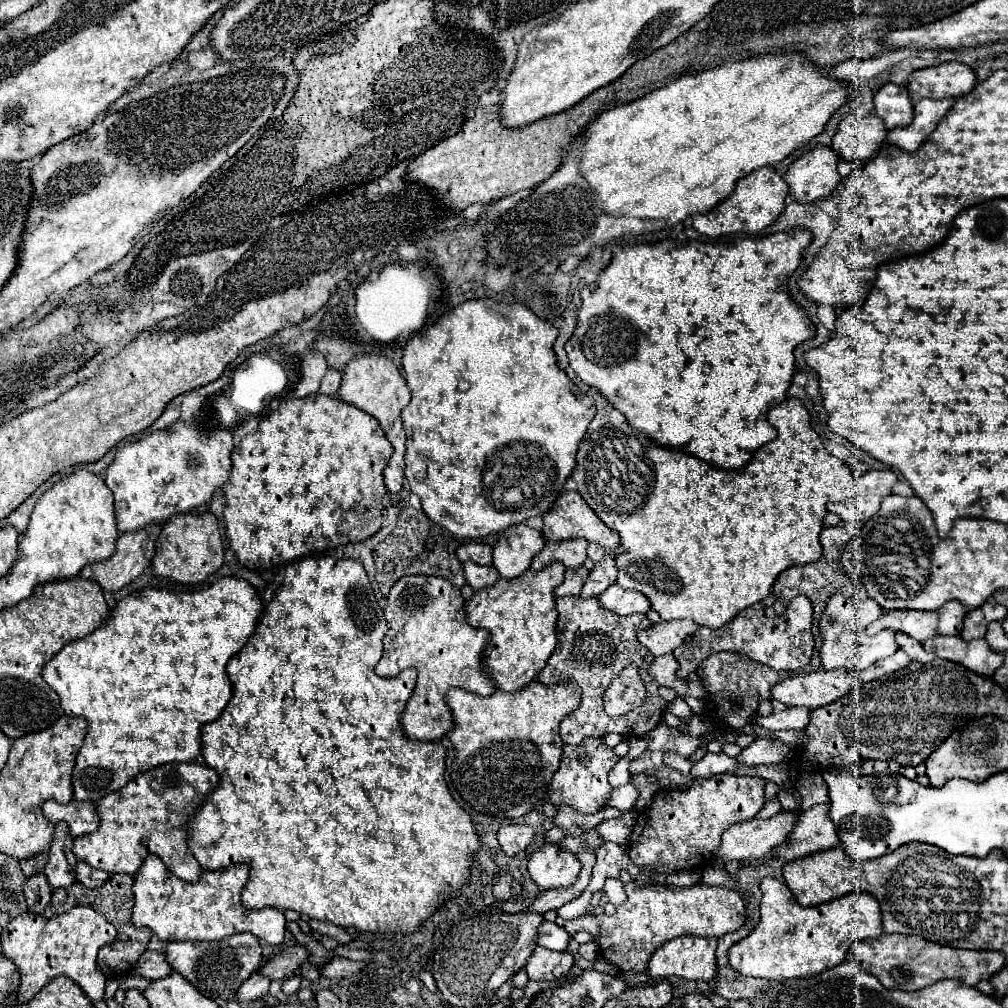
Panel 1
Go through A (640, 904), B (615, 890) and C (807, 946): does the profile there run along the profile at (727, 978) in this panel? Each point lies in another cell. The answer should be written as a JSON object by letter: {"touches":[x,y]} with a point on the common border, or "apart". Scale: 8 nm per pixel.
{"A":{"touches":[731,931]},"B":"apart","C":{"touches":[732,966]}}

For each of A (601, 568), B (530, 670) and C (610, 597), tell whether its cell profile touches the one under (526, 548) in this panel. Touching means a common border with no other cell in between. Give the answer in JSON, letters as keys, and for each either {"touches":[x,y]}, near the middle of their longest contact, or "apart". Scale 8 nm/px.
{"A":"apart","B":{"touches":[516,576]},"C":"apart"}

